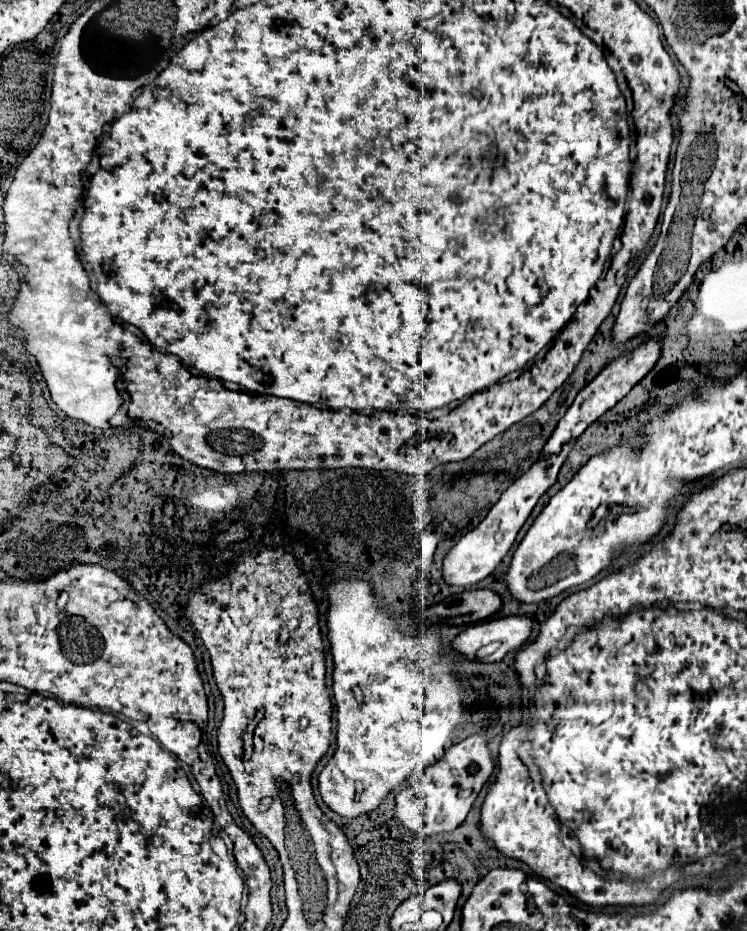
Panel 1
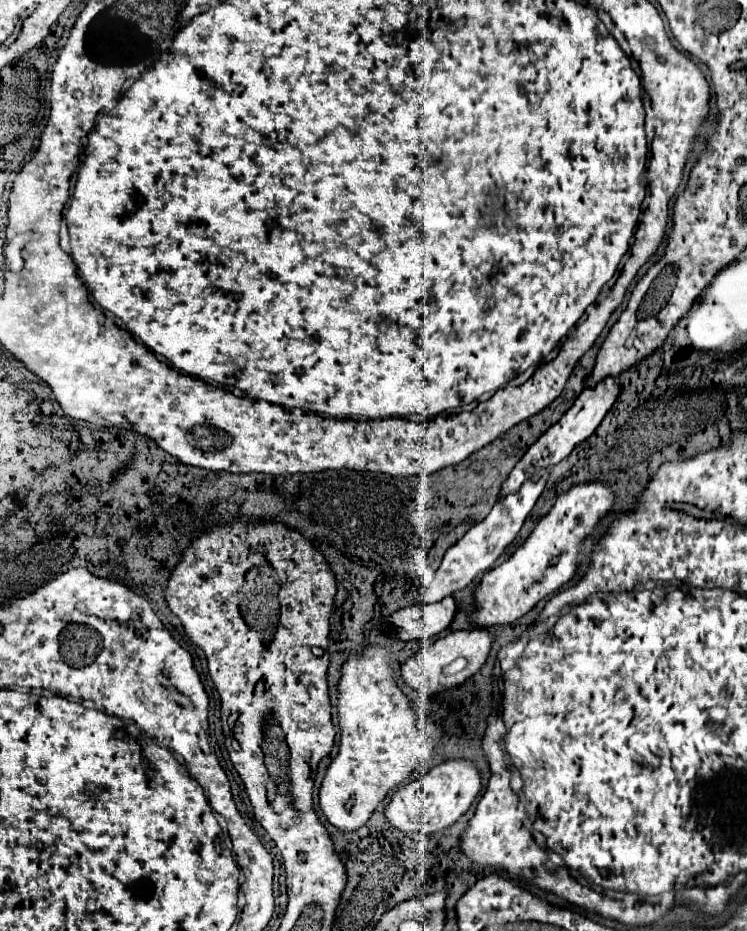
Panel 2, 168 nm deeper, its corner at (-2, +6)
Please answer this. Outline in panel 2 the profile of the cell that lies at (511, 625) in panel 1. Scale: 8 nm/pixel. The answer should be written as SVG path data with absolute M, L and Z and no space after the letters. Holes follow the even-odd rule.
M462 630L462 632L450 632L446 634L444 638L436 640L430 648L410 656L402 666L400 666L400 676L404 680L406 686L414 688L420 696L434 696L434 694L440 694L442 690L448 690L452 686L458 686L462 684L466 678L470 678L474 672L480 670L480 666L486 662L488 658L488 652L490 652L490 646L492 646L492 636L488 634L488 630ZM458 656L464 656L468 666L454 674L454 676L442 676L442 666L450 664L452 660L456 660Z

